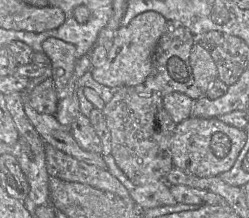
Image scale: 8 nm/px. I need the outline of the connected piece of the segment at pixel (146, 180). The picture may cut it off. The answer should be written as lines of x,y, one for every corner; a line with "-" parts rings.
168,21
152,59
147,79
136,86
120,87
103,108
111,133
112,156
118,167
135,185
146,185
165,180
174,167
171,142
177,124
163,105
166,95
183,93
194,101
204,94
196,85
190,63
190,52
197,37
180,23

